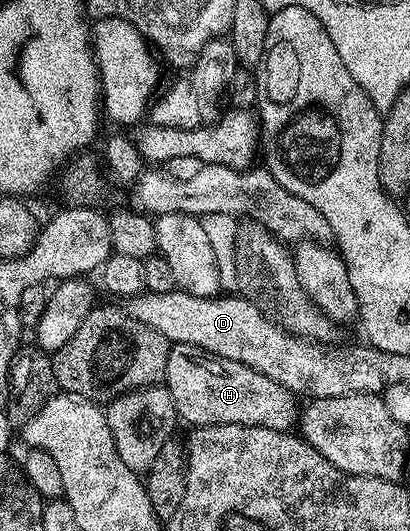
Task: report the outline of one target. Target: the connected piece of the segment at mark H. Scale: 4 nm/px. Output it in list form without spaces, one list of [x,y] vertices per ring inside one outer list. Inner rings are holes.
[[[175,343],[170,346],[164,386],[169,388],[171,401],[178,416],[189,425],[206,427],[216,423],[238,423],[289,431],[298,422],[298,396],[279,381],[265,377],[239,361],[227,361],[218,355],[207,355],[195,345]]]

